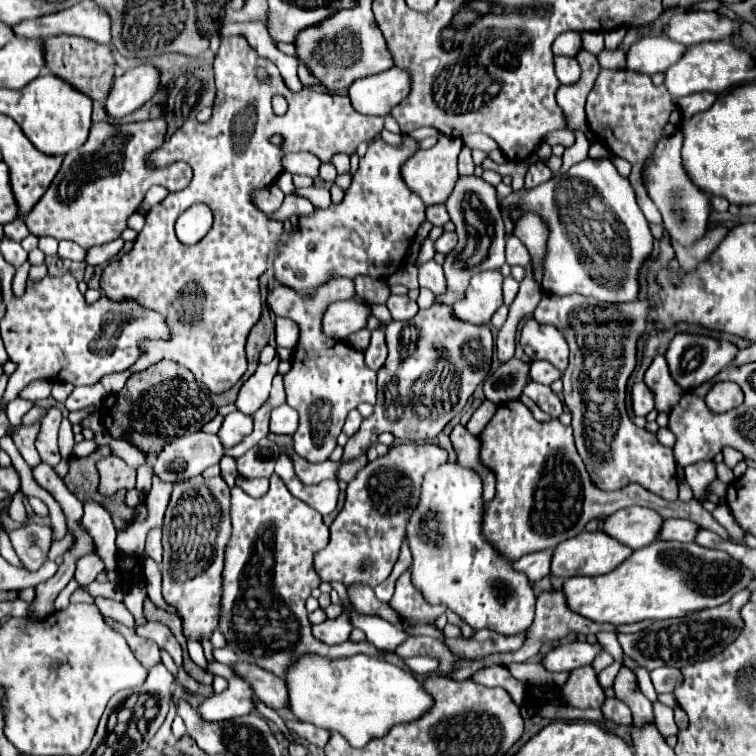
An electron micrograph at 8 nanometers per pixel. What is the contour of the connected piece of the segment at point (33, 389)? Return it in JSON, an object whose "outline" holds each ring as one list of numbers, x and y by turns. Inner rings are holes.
{"outline":[[37,381,37,383,31,383,27,389,23,389,19,393,21,397,37,403,37,401,45,401,51,397,51,383,45,383,45,381]]}

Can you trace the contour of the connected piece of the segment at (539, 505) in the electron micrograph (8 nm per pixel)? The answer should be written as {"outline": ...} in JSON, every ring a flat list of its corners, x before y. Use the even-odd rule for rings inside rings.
{"outline":[[519,399,499,405,495,417,479,439,481,461,497,475,497,493,493,501,485,505,483,533,509,559,517,561,529,551,557,547,561,541,579,535,585,529,585,523,593,517,607,517,631,505,655,509,659,515,665,515,665,519,693,519,695,523,701,523,703,529,717,531,721,537,729,539,727,531,695,497,691,501,665,501,635,483,609,493,597,489,575,449,573,429,565,427,559,419,551,419,547,423,537,421]]}

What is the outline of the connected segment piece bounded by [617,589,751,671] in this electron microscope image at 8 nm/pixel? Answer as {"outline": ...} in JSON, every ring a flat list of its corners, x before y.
{"outline":[[739,591,737,595,733,595,733,599,729,603,723,603,721,607,713,607,713,609,705,609,705,611,697,611,679,619,665,619,665,621,655,621,653,625,649,625,649,629,641,631,641,633,633,633,633,635,623,635,617,633,617,639,623,647,623,651,635,659,641,667,645,667,647,671,653,671,657,667,687,667,705,659,711,659,713,655,721,653,727,645,731,645,739,633,743,631,743,619,741,619,741,607,749,601,751,591]]}

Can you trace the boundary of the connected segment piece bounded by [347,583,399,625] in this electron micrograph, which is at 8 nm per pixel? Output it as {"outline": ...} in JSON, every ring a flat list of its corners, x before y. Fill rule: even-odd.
{"outline":[[357,583,353,587,347,587,347,591,349,591,349,597,355,603,355,607,357,607,359,613,379,615,379,617,391,621,393,625,399,625,397,623,397,615,393,615,393,611,389,611,389,605,387,603,379,603,377,601,377,597,373,595,373,589,371,587,365,587,365,585]]}

